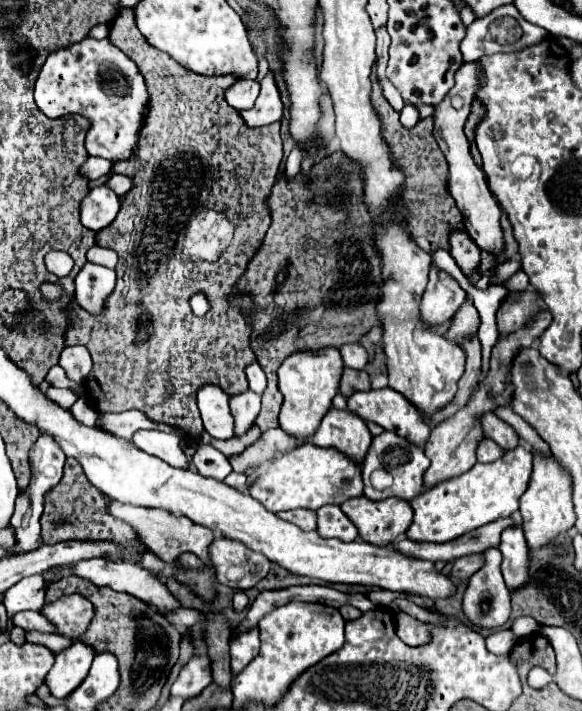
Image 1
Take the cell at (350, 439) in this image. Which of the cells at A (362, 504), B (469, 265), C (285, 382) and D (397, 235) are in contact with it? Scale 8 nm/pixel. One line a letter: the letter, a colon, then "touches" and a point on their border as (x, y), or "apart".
A: apart
B: apart
C: touches (319, 424)
D: apart

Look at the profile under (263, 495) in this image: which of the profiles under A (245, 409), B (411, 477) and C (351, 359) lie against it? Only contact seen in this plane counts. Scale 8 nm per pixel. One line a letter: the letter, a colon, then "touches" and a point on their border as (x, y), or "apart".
A: apart
B: touches (361, 474)
C: apart

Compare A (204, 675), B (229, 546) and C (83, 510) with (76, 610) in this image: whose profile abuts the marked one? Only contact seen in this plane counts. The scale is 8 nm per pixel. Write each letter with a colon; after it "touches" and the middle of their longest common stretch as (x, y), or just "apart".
A: apart
B: apart
C: apart

